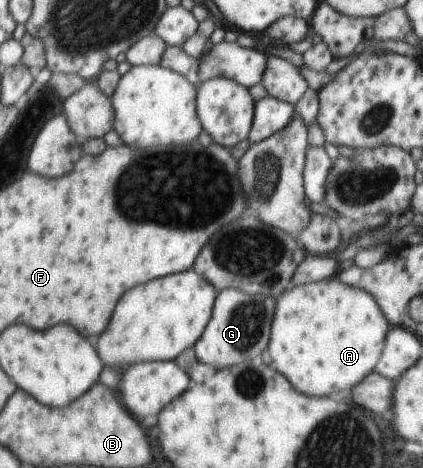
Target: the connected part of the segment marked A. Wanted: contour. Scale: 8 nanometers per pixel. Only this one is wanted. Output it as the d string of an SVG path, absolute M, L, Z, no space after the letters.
M334 276L312 283L291 286L290 290L278 294L275 302L276 308L274 309L273 328L270 329L270 350L266 350L265 360L270 367L278 371L278 374L285 375L292 386L298 391L301 391L302 394L310 395L311 397L345 395L354 385L364 380L372 368L376 368L374 364L377 364L376 360L380 360L378 358L378 356L381 356L380 350L384 350L382 348L382 344L385 344L384 336L388 336L386 334L386 332L388 332L388 322L386 322L386 318L382 316L382 312L378 310L378 306L376 306L376 302L372 300L369 291L348 286Z

